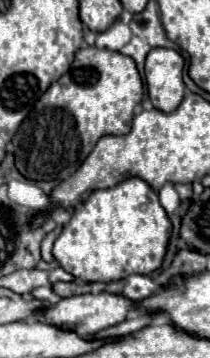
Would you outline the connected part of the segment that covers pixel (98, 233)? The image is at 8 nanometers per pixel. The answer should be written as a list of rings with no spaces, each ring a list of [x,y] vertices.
[[[128,178],[112,188],[96,190],[74,210],[70,222],[54,242],[58,264],[82,282],[116,282],[130,274],[152,274],[164,262],[172,224],[158,202],[158,194],[142,180]]]

